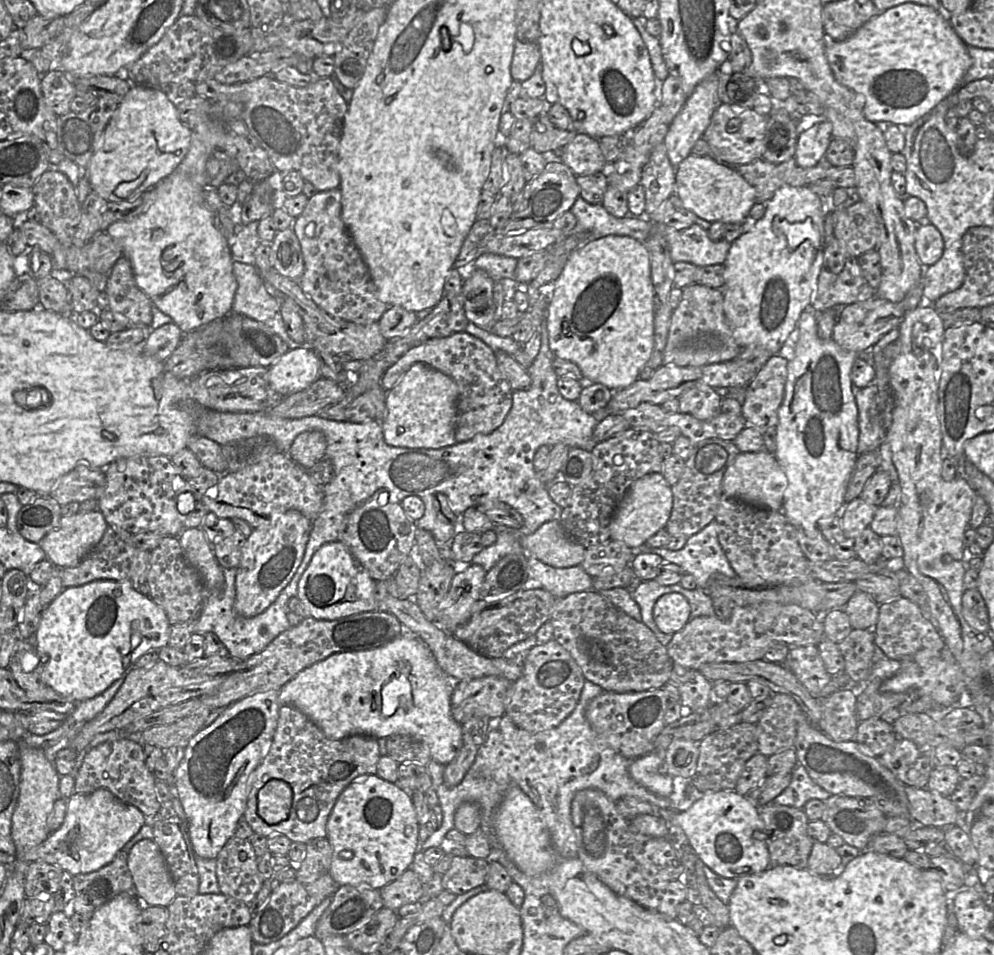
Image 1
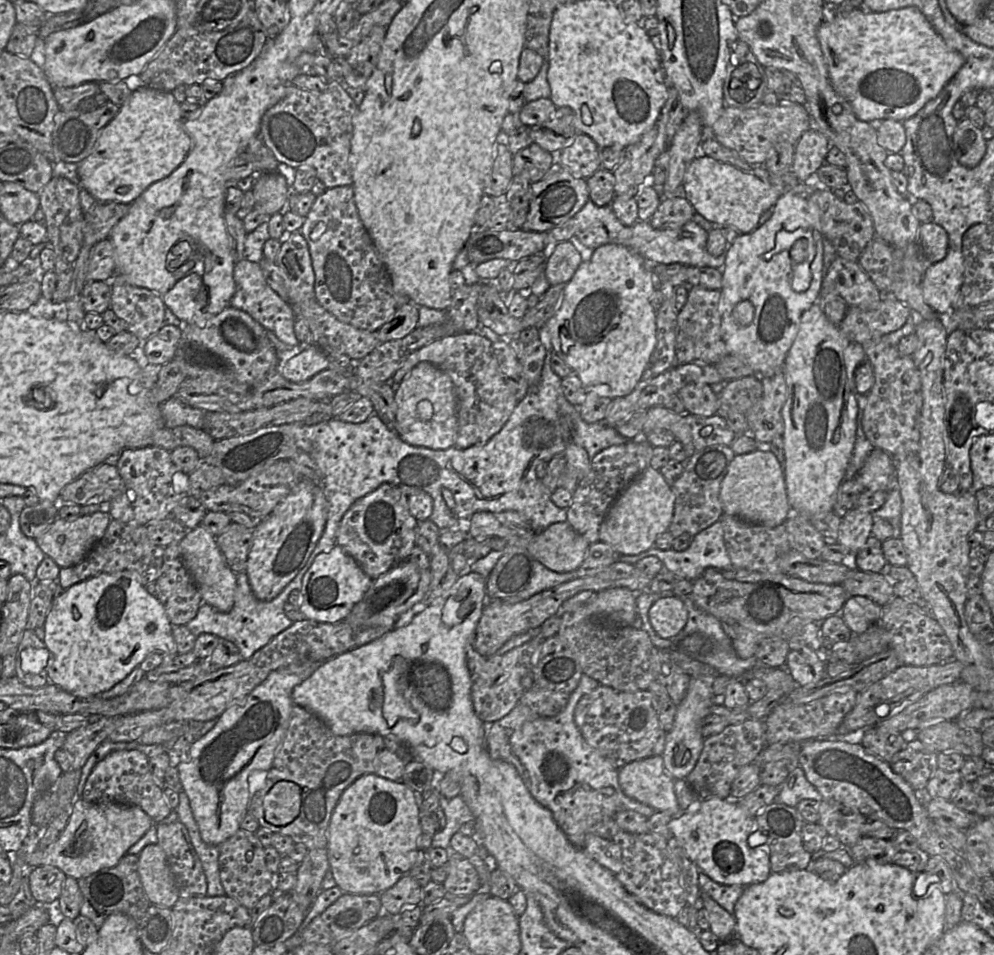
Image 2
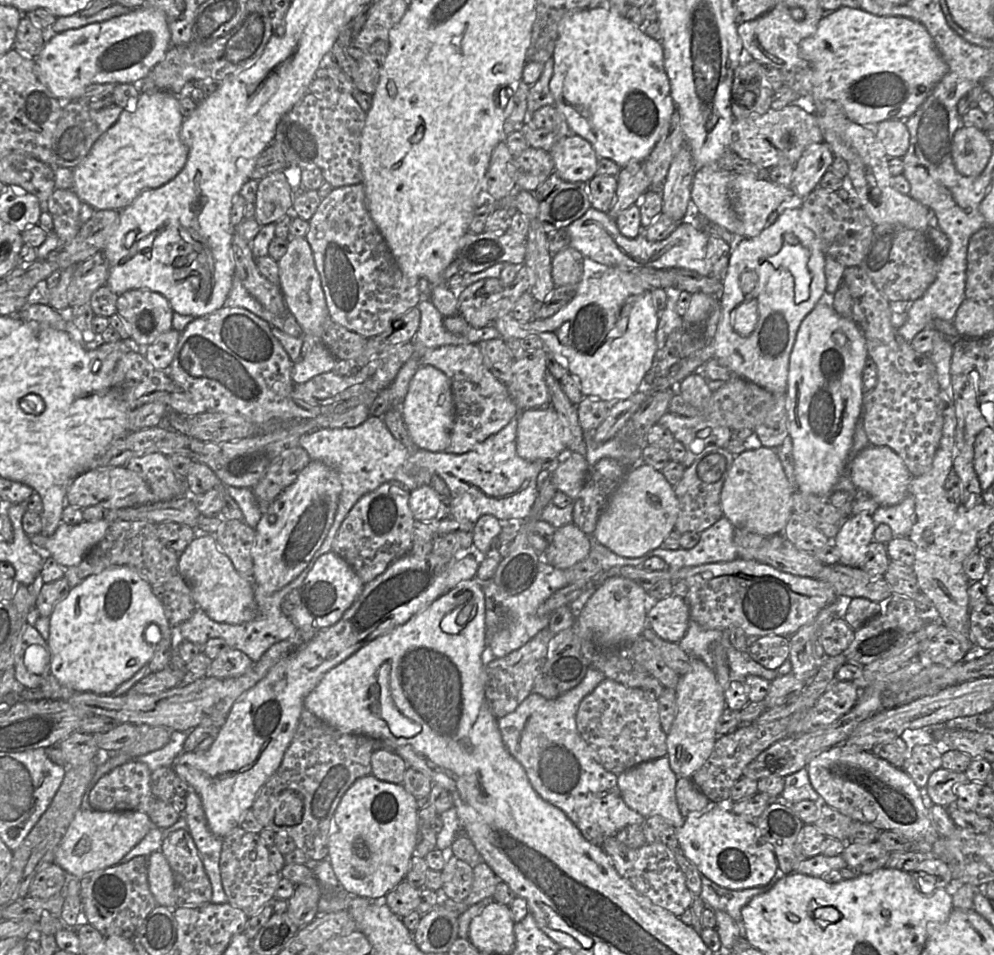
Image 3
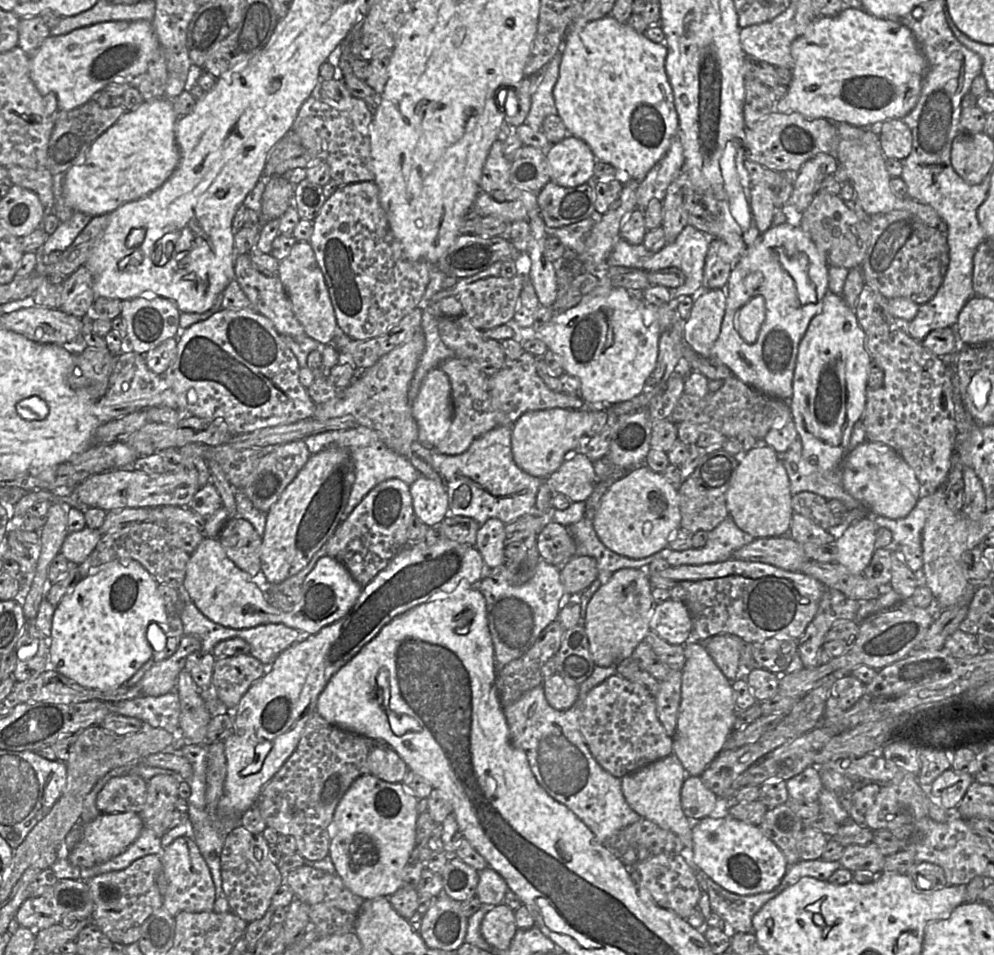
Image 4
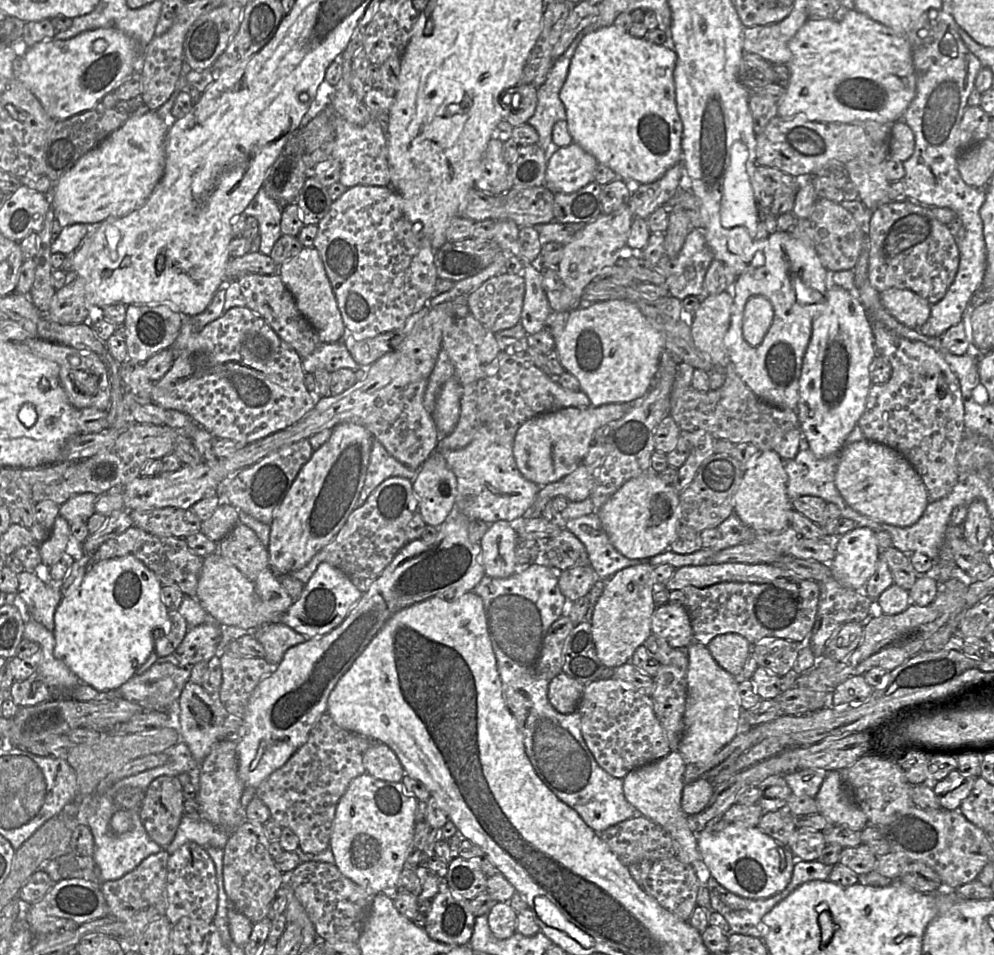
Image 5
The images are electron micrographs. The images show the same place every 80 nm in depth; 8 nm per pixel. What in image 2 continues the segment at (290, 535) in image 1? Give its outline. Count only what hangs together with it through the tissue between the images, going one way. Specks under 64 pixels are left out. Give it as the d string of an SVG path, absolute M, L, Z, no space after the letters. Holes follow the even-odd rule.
M302 479L269 516L256 523L245 573L258 600L272 600L295 578L321 538L327 514L328 502L322 484Z

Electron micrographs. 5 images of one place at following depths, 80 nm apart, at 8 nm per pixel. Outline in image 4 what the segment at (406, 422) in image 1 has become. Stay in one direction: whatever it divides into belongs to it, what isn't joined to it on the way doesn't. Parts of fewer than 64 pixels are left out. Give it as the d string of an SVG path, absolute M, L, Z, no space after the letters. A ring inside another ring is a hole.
M433 368L427 373L411 409L418 426L418 442L435 448L448 434L454 414L451 384L443 370Z

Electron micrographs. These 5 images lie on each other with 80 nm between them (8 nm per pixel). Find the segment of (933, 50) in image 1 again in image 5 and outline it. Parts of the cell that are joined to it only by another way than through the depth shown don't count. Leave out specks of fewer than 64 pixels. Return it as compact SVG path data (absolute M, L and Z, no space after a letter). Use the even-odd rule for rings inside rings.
M841 10L830 18L809 18L788 43L791 51L791 59L788 67L790 70L789 83L784 93L777 102L777 115L784 118L793 118L798 114L804 114L810 121L853 123L874 121L878 123L894 123L903 118L904 112L910 105L916 94L916 73L912 59L912 47L909 41L891 28L880 24L856 10Z

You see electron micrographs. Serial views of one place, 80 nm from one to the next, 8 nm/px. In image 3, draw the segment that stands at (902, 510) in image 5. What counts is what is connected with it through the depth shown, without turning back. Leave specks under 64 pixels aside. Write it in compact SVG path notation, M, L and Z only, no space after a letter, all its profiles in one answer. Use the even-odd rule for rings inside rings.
M869 445L850 462L850 479L853 485L868 494L879 506L899 504L908 495L912 477L903 460L887 446Z

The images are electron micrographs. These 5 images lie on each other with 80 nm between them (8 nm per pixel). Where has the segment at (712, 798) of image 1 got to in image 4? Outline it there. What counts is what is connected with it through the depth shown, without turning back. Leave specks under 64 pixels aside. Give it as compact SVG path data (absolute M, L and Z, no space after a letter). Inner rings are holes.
M730 815L720 818L706 816L692 827L693 861L712 880L739 895L770 892L782 881L788 863L783 852L760 829Z

